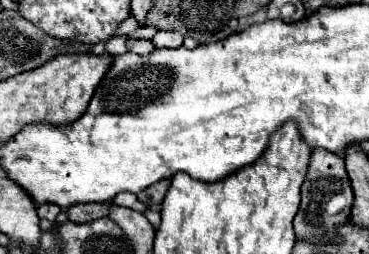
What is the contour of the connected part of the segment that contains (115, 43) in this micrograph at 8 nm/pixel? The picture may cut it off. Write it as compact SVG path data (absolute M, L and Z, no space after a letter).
M126 35L113 37L111 40L109 40L106 43L106 51L113 56L126 53L127 52L127 48L126 48L127 39L128 38Z

